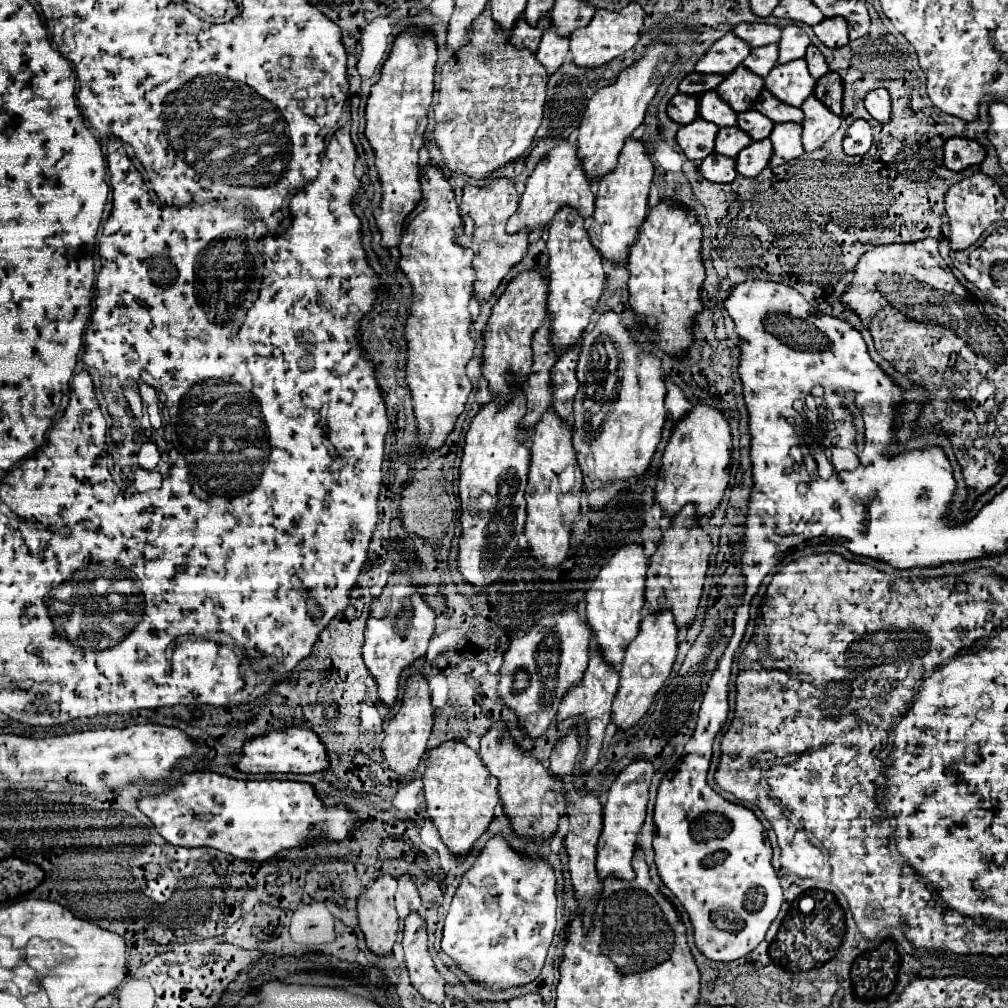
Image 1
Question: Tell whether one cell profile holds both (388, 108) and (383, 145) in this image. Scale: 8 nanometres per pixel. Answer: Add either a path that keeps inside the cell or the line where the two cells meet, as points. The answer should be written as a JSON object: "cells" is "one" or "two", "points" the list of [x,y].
{"cells":"one","points":[[378,141]]}

